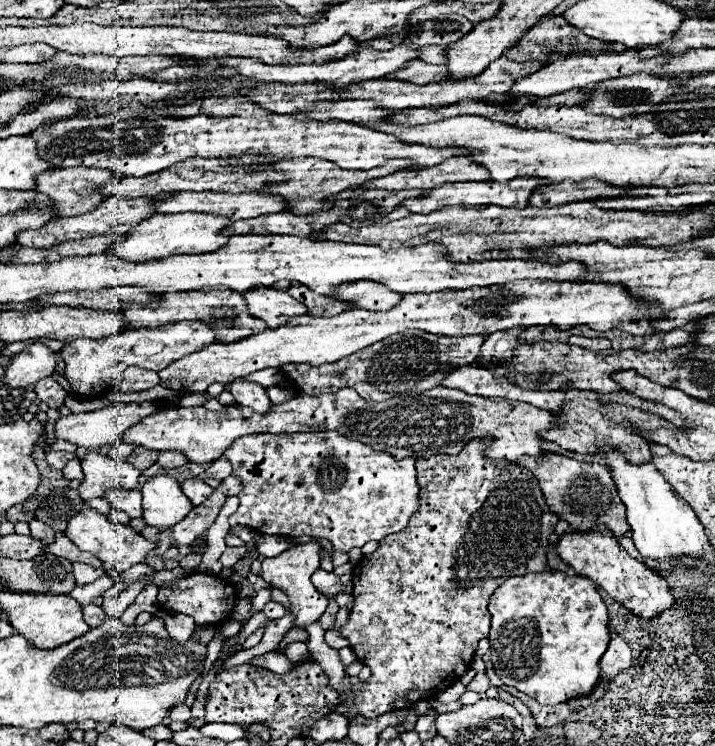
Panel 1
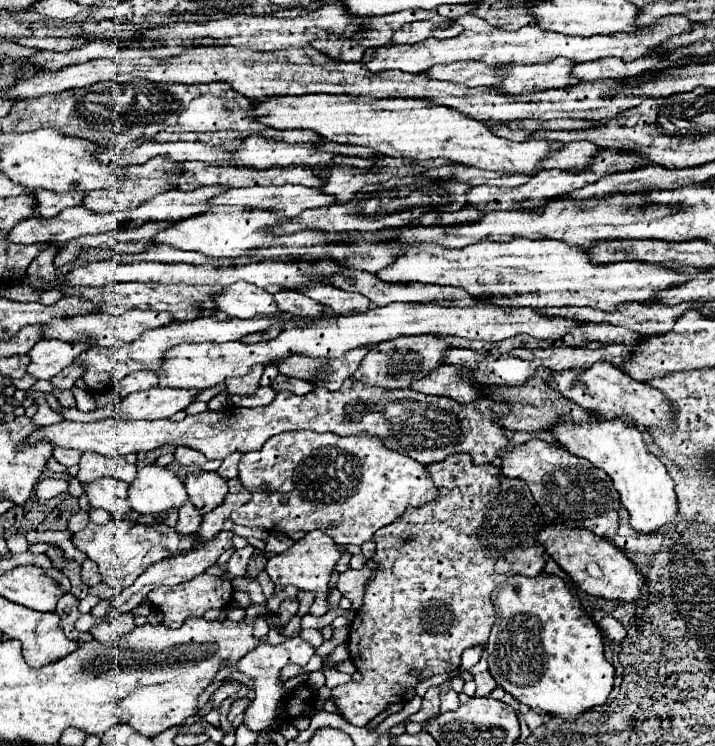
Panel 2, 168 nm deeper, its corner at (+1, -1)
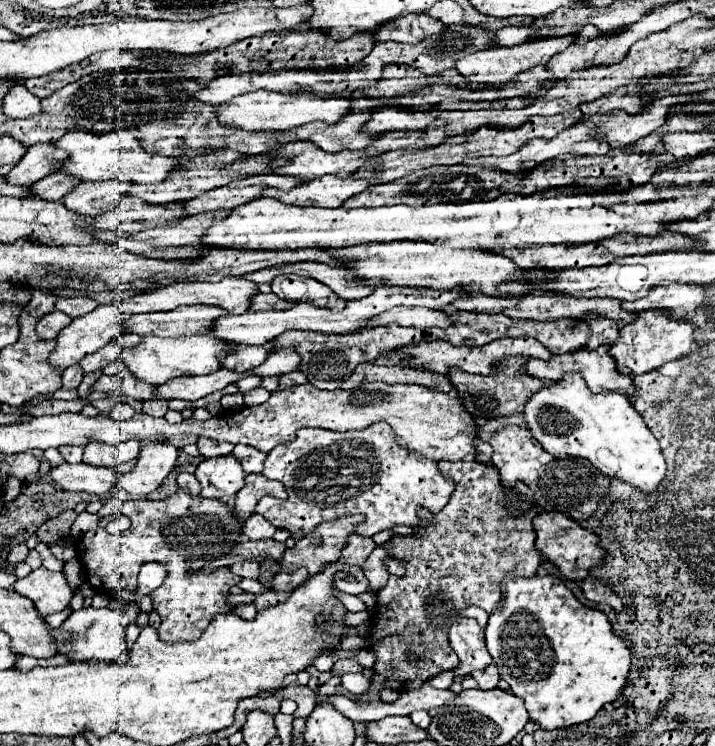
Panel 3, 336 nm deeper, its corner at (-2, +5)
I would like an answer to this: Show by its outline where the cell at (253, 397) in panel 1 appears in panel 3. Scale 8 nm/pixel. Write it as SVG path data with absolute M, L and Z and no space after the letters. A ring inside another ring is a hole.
M227 342L231 346L231 354L223 358L223 366L235 372L249 372L265 362L267 348L265 346L239 346L233 342Z

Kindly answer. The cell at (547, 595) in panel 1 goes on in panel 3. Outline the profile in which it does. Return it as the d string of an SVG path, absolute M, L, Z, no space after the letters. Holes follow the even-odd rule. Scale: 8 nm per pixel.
M557 576L503 580L501 600L489 616L485 638L501 678L515 696L525 700L529 718L543 730L567 728L595 718L605 704L615 702L621 696L631 670L631 652L625 640L613 634L609 618L599 610L583 606Z

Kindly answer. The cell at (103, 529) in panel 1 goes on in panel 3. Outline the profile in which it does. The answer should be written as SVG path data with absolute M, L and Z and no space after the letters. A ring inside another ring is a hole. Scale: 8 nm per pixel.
M179 488L175 494L159 502L123 502L121 512L125 512L125 516L129 516L131 520L131 526L123 534L113 536L107 532L107 524L111 522L109 516L101 520L97 530L87 532L77 542L77 554L79 560L83 560L83 566L85 564L88 582L103 594L106 594L106 590L133 592L137 588L139 568L145 562L161 562L163 566L167 566L167 578L157 590L151 592L153 610L161 616L159 638L163 642L189 642L199 638L199 634L207 630L215 614L227 614L231 610L227 596L229 588L239 582L239 576L235 576L229 568L219 568L215 574L205 576L197 576L193 572L201 570L201 566L205 566L205 562L209 562L211 558L221 558L223 554L229 554L231 546L243 542L245 522L231 514L229 504L221 500L193 496L187 488Z

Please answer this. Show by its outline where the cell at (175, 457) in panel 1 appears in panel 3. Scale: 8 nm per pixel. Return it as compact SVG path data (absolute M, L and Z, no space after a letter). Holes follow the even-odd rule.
M199 438L197 442L199 450L201 450L201 456L203 458L217 458L217 456L227 456L233 452L233 444L227 444L227 442L211 442L209 438Z

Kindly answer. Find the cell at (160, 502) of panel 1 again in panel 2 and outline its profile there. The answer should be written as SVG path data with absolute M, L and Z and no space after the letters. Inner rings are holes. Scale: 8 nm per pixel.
M152 464L138 470L136 480L130 484L128 500L138 514L164 516L172 510L180 510L188 494L174 472Z

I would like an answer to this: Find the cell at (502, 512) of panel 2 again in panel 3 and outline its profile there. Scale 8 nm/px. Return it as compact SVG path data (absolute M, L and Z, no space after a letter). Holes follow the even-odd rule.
M459 460L459 462L439 462L439 470L441 470L441 474L445 474L447 478L451 478L451 480L455 482L455 490L453 490L453 494L451 494L449 504L447 504L439 514L431 514L431 512L427 512L425 508L419 510L419 514L421 514L421 518L427 522L427 526L425 526L425 528L417 528L417 536L395 536L393 540L389 540L389 542L383 544L383 546L387 548L389 556L393 556L393 558L397 558L397 560L403 562L403 566L405 566L407 572L405 572L403 578L391 574L387 586L377 594L377 612L375 612L375 616L371 618L371 638L369 638L369 640L371 640L371 650L373 650L375 656L377 656L377 664L373 666L371 690L365 692L365 694L361 694L361 700L379 700L379 692L381 692L383 688L393 688L393 690L399 690L399 692L415 690L415 688L421 688L429 678L437 676L439 672L457 668L459 658L455 658L455 652L451 650L449 640L447 640L447 630L449 630L449 626L459 618L457 612L459 612L461 608L465 608L465 606L479 606L479 608L487 610L487 612L493 612L493 610L497 608L497 604L499 604L499 598L501 598L499 584L501 584L505 578L511 578L511 576L513 576L513 578L515 578L515 576L533 578L535 572L537 572L537 566L539 566L539 562L541 562L541 554L539 554L537 548L535 548L535 532L533 532L533 524L531 524L533 518L539 514L539 508L537 508L537 504L535 504L535 498L533 498L531 490L529 490L523 482L517 482L515 488L505 488L505 486L501 484L499 472L497 472L495 468L485 466L485 464L481 464L481 462L475 462L475 460L473 460L473 462L463 462L463 460Z

